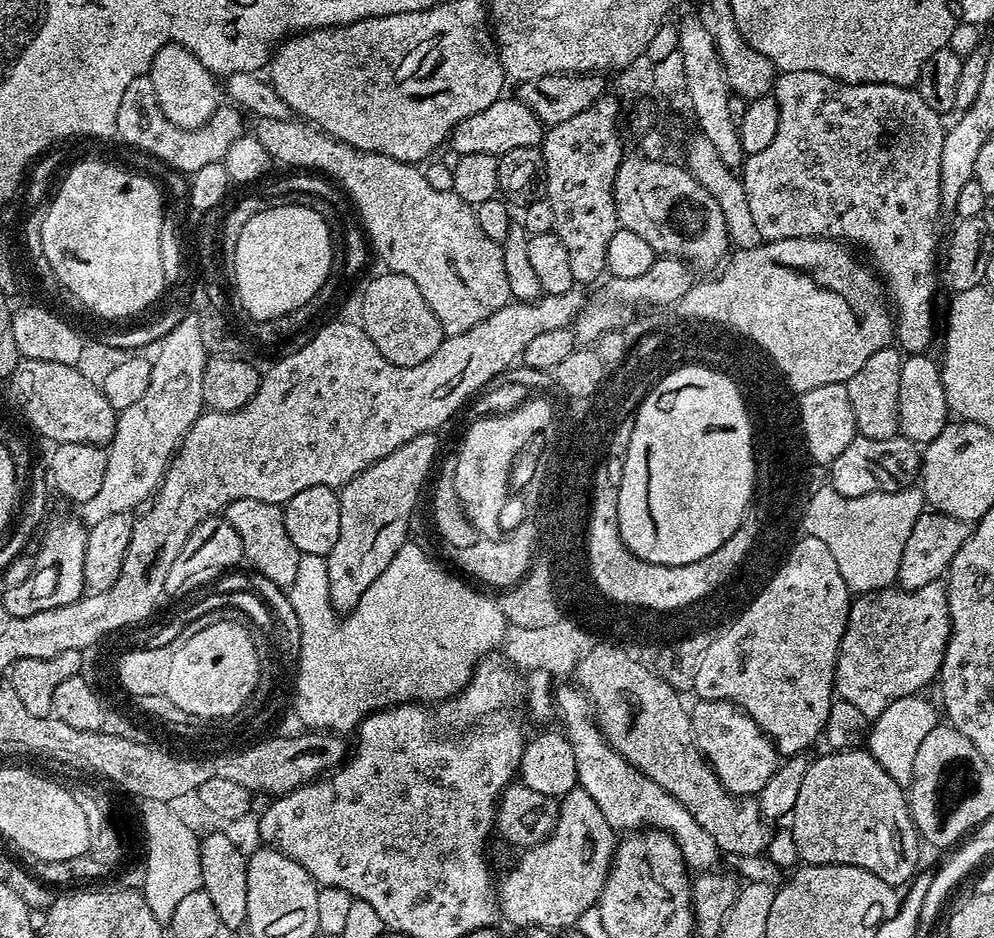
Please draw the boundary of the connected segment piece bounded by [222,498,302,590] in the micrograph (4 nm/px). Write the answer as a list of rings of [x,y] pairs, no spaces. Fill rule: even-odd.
[[[238,498],[238,502],[228,504],[222,515],[231,522],[234,530],[238,530],[247,563],[252,563],[263,579],[274,582],[279,588],[292,588],[302,553],[294,546],[294,542],[290,542],[290,534],[286,534],[283,507],[270,502],[258,502],[258,498]]]

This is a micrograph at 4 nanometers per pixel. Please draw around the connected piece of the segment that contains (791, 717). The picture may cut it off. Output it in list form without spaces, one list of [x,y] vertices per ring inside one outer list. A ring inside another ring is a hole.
[[[807,534],[801,535],[796,542],[799,548],[792,553],[788,567],[773,580],[772,587],[735,628],[707,647],[692,688],[699,699],[728,700],[736,704],[767,732],[772,745],[784,758],[807,753],[807,748],[816,739],[820,740],[825,731],[834,699],[836,659],[847,628],[850,605],[850,590],[826,542]]]

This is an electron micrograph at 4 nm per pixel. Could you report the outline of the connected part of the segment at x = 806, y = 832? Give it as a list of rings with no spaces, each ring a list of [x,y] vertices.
[[[863,747],[849,748],[847,750],[828,750],[825,756],[813,759],[808,765],[806,774],[802,778],[802,786],[798,786],[798,802],[792,808],[790,821],[792,820],[792,840],[796,843],[796,852],[801,856],[804,864],[837,864],[838,866],[858,866],[878,878],[882,882],[893,886],[904,886],[916,875],[920,864],[920,848],[922,849],[922,837],[920,831],[916,829],[916,823],[912,820],[912,811],[908,809],[908,798],[905,789],[882,766],[873,758],[871,752]]]

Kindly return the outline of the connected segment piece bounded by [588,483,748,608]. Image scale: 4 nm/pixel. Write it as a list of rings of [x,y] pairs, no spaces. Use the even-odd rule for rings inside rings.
[[[604,483],[596,494],[596,512],[592,512],[592,536],[590,536],[590,547],[588,547],[588,570],[595,572],[595,579],[605,593],[610,597],[616,597],[619,601],[652,605],[655,608],[673,608],[673,605],[688,603],[690,600],[703,596],[705,592],[713,588],[713,585],[720,584],[720,580],[724,580],[724,576],[728,576],[728,568],[732,568],[732,564],[736,564],[736,556],[740,556],[740,552],[744,552],[744,544],[748,544],[748,536],[744,536],[744,532],[738,529],[730,538],[726,538],[726,542],[722,546],[718,546],[718,550],[714,550],[714,554],[706,554],[706,558],[698,558],[698,562],[690,562],[682,566],[662,566],[654,562],[646,562],[637,556],[630,558],[630,555],[624,554],[628,547],[618,526],[616,489],[616,486]]]

